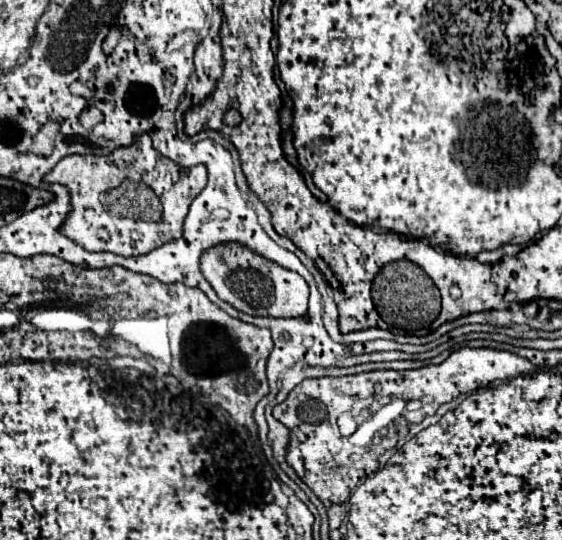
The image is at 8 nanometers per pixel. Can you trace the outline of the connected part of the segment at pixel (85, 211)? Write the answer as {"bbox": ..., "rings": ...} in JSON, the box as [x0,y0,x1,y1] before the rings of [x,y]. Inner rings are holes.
{"bbox":[43,133,207,257],"rings":[[[141,133],[131,145],[117,147],[109,155],[63,157],[43,179],[47,183],[61,183],[69,189],[71,211],[65,223],[61,225],[61,233],[65,237],[85,247],[87,251],[111,251],[117,255],[131,257],[131,255],[145,255],[161,247],[163,243],[181,237],[187,209],[207,183],[207,169],[203,165],[193,165],[189,169],[179,167],[175,161],[155,151],[151,145],[151,137],[147,133]]]}

